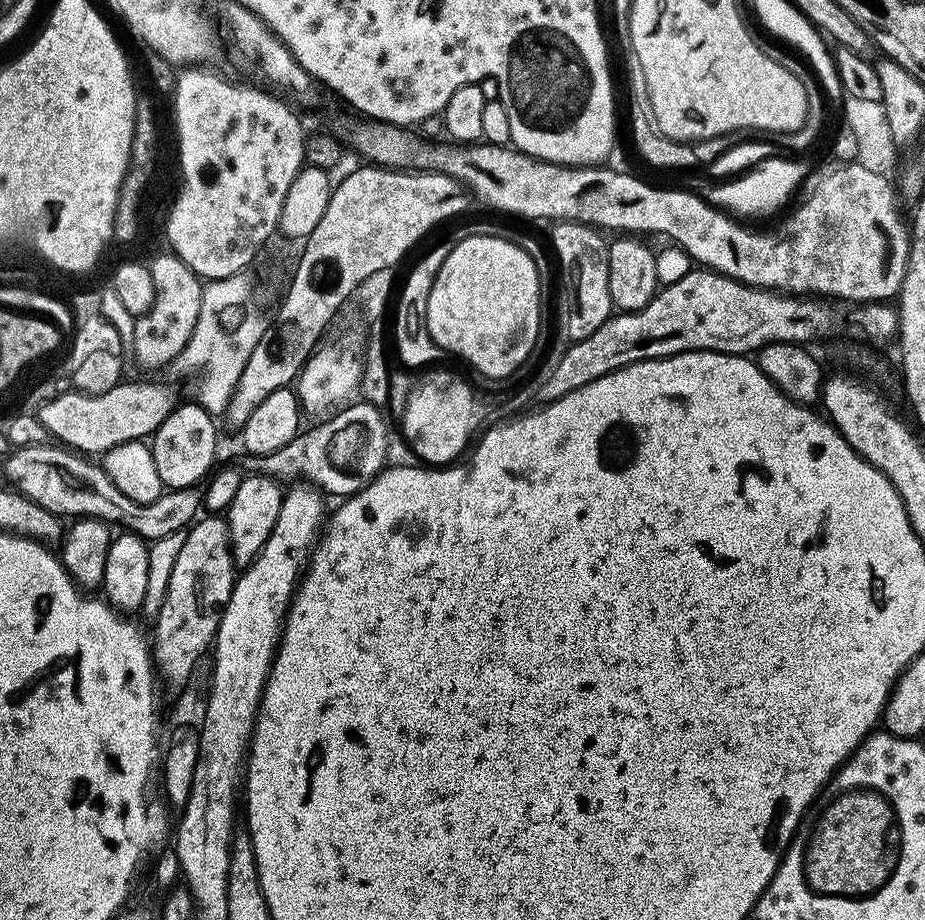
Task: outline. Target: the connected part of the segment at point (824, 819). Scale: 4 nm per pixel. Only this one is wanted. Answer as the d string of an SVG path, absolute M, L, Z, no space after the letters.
M829 780L811 816L798 829L806 834L800 876L802 884L808 884L808 876L812 876L812 892L826 892L830 904L834 904L834 898L870 900L872 894L864 894L866 882L880 880L882 890L904 862L902 818L894 798L878 784L858 782L838 790Z

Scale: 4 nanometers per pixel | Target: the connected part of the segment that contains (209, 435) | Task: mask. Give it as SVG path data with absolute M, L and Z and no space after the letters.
M180 402L173 408L166 422L162 422L162 426L158 426L158 430L152 433L150 447L154 465L165 489L195 487L213 471L212 463L216 460L215 422L214 416L200 404Z

